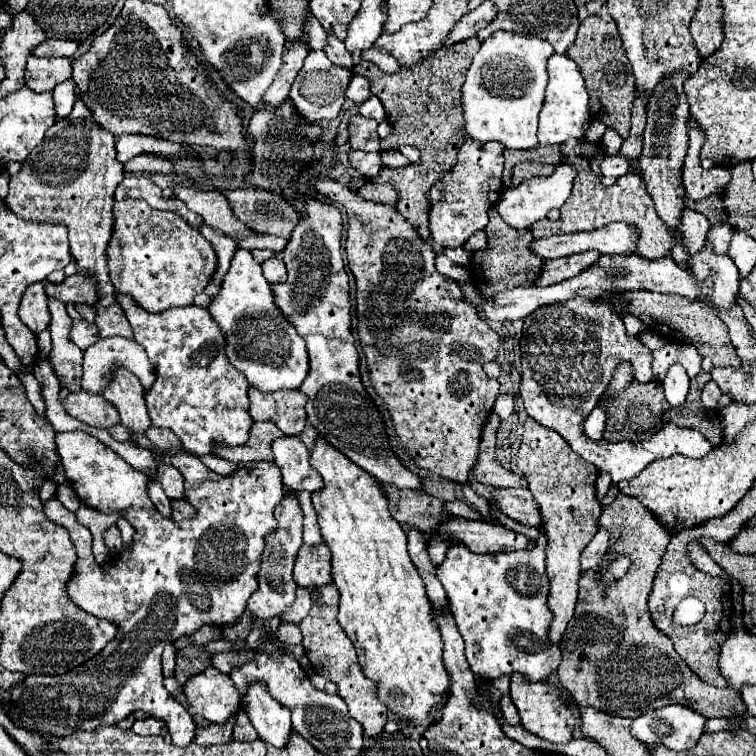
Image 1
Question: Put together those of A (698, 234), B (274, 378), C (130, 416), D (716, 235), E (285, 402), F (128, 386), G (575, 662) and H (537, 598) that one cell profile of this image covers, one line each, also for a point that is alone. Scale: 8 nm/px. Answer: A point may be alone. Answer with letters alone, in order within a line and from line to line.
A
B
C F
D
E
G
H

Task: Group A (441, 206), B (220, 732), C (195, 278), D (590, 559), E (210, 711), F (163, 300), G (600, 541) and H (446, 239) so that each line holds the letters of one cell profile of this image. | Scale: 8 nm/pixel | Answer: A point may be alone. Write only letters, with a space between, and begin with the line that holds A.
A H
B
C F
D G
E

